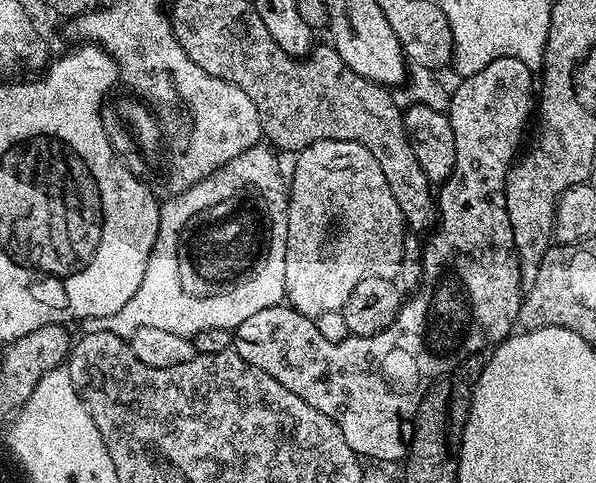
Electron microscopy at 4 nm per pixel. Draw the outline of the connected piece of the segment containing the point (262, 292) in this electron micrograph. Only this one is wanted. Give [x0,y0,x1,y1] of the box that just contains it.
[83,182,289,339]

